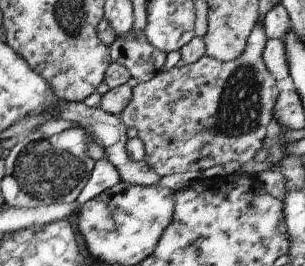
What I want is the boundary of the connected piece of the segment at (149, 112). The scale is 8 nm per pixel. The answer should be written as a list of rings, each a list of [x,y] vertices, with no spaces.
[[[262,25],[256,26],[248,36],[245,50],[232,61],[220,62],[210,56],[202,56],[196,63],[184,65],[182,68],[170,68],[168,71],[158,72],[152,79],[139,82],[131,88],[132,95],[130,103],[122,111],[119,118],[127,127],[136,127],[137,136],[142,140],[145,147],[144,161],[159,175],[164,176],[172,173],[184,173],[185,171],[200,171],[214,167],[214,165],[226,165],[228,162],[237,161],[244,163],[253,160],[256,152],[262,148],[263,139],[271,134],[271,125],[274,115],[275,103],[280,96],[274,77],[268,71],[263,60],[263,49],[267,42],[267,37]]]

